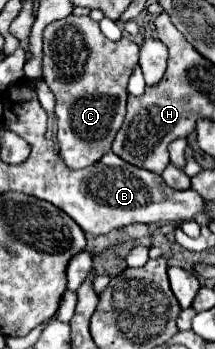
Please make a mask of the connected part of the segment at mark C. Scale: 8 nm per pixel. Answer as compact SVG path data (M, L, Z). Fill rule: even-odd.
M67 16L63 20L51 22L43 32L43 80L49 84L55 94L55 116L57 116L57 142L59 154L71 170L81 170L93 166L101 160L103 154L111 150L113 138L121 128L125 116L125 100L127 100L127 80L129 66L135 66L139 60L139 46L121 38L119 42L109 42L99 28L99 22L89 16Z

